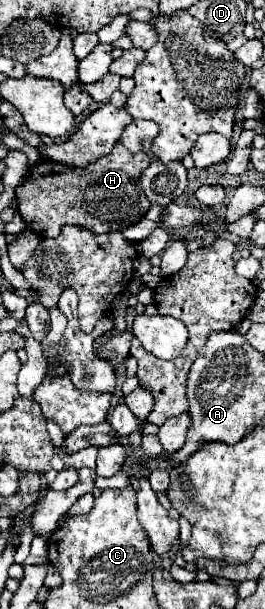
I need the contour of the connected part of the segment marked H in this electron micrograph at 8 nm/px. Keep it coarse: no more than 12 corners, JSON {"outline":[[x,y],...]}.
{"outline":[[121,143],[85,169],[43,159],[17,187],[27,229],[97,235],[151,207],[147,153]]}

